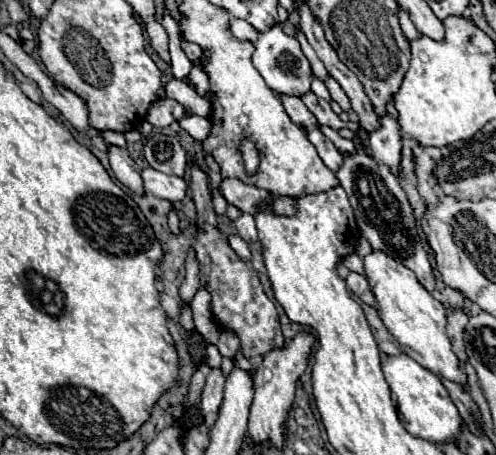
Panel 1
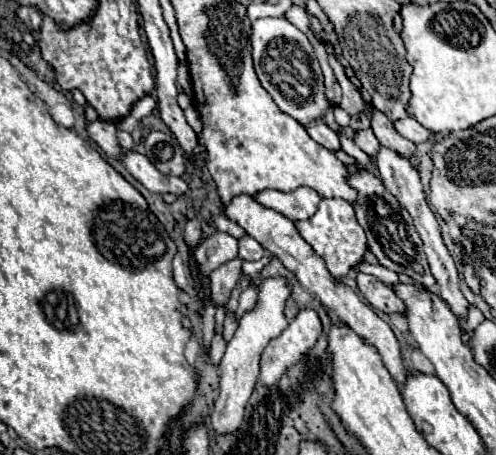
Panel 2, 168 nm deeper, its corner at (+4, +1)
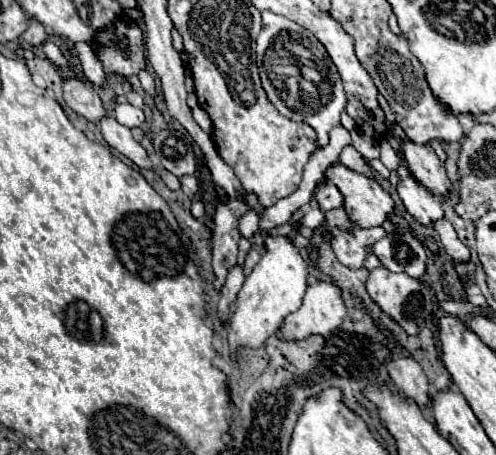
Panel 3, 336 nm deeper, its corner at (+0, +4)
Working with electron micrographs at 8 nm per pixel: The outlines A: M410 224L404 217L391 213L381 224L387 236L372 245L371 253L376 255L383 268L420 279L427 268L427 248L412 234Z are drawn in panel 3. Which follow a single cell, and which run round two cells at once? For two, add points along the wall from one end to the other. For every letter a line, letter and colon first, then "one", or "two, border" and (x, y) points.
A: one

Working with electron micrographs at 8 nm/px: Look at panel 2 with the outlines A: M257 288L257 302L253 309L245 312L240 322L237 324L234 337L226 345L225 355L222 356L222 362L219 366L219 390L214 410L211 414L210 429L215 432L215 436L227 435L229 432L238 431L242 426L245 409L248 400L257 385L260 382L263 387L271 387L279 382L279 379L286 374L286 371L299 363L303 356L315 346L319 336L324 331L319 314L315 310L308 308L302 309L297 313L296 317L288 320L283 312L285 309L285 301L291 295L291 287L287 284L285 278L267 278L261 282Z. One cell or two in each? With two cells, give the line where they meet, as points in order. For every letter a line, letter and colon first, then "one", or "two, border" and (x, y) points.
A: two, border (289, 320), (288, 324), (261, 352), (258, 369), (259, 381)

